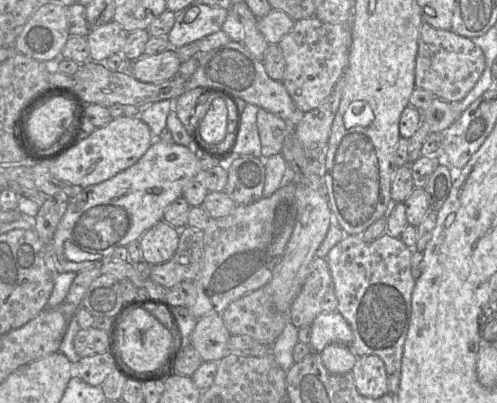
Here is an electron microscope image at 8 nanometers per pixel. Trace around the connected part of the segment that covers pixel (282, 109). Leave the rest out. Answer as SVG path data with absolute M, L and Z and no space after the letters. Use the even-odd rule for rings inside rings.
M231 41L219 48L201 53L197 70L187 79L187 91L195 88L214 90L223 93L237 102L237 99L247 104L256 105L277 117L291 123L293 128L304 115L291 99L281 81L271 79L263 63L254 57L243 43Z

